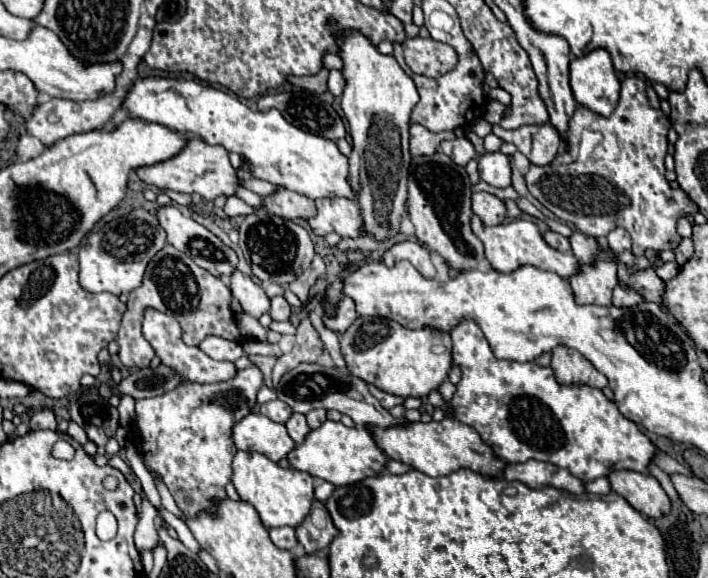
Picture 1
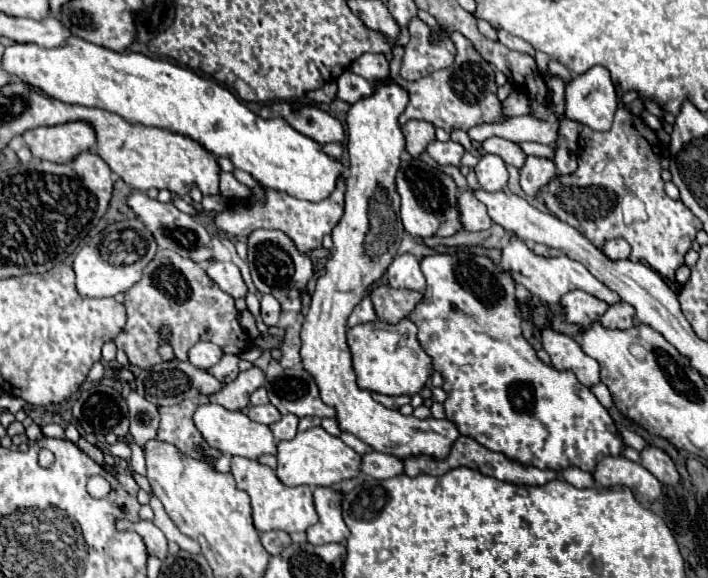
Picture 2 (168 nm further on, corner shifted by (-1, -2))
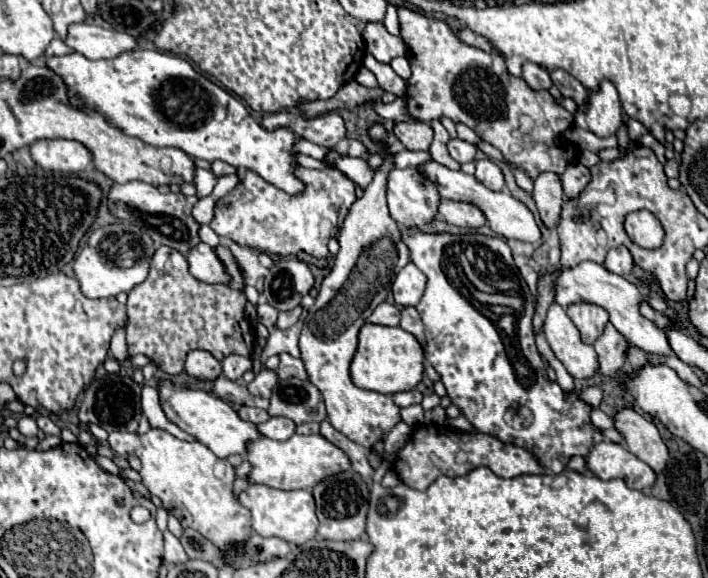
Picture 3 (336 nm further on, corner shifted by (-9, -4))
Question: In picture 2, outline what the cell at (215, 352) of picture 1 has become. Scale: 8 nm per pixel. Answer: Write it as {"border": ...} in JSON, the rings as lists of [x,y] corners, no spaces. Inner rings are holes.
{"border":[[[199,342],[189,350],[189,362],[203,370],[219,362],[221,356],[223,356],[223,350],[213,342]]]}

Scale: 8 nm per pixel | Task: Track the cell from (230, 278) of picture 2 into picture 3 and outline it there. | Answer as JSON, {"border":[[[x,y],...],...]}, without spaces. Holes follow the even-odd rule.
{"border":[[[203,242],[199,246],[195,246],[195,250],[191,250],[191,254],[187,254],[187,262],[189,262],[191,276],[199,278],[201,282],[229,284],[229,280],[231,280],[231,276],[225,272],[225,266],[221,264],[221,260],[213,252],[213,248]]]}

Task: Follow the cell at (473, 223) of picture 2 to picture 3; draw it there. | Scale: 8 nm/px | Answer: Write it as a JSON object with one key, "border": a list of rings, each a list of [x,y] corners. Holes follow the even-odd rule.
{"border":[[[453,200],[439,202],[439,218],[461,228],[479,228],[487,224],[483,212],[477,206],[471,206],[467,202],[453,202]]]}

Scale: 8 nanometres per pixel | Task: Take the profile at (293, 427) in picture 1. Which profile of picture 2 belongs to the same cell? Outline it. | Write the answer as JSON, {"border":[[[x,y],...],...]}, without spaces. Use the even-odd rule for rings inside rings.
{"border":[[[285,414],[279,422],[271,424],[271,430],[273,430],[277,440],[293,440],[295,434],[297,434],[297,422],[299,422],[297,416]]]}

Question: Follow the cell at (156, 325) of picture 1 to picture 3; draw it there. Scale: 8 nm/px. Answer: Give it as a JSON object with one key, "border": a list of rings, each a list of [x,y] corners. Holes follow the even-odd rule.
{"border":[[[231,354],[223,360],[223,376],[227,376],[229,380],[239,380],[247,370],[251,370],[251,360],[245,356],[237,356]]]}

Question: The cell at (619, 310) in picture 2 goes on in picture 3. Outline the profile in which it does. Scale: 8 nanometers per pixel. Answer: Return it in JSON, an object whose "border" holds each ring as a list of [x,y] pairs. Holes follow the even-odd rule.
{"border":[[[611,324],[605,326],[603,336],[595,342],[595,352],[599,358],[599,374],[605,378],[611,378],[617,374],[625,364],[625,352],[627,352],[627,338],[619,334]]]}

